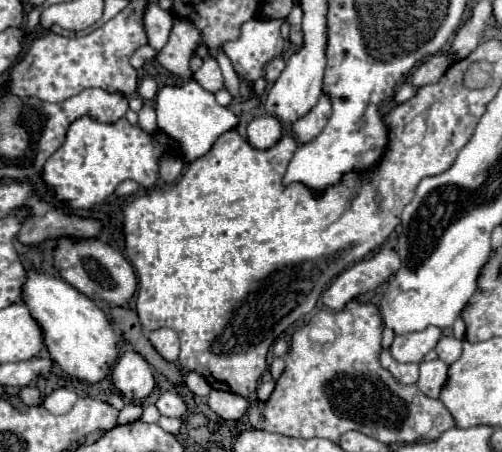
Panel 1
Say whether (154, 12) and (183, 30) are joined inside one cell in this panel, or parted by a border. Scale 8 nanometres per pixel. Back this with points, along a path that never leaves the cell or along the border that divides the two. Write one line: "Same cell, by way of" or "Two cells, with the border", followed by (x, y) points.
Two cells, with the border (158, 52), (161, 52), (161, 49), (169, 42), (174, 18)

